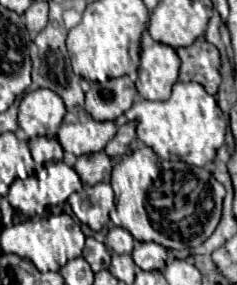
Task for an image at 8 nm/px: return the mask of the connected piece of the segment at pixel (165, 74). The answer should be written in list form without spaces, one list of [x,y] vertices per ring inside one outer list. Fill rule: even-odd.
[[[162,42],[144,48],[136,80],[138,94],[146,100],[170,98],[172,86],[178,82],[178,68],[180,62],[174,48]]]

